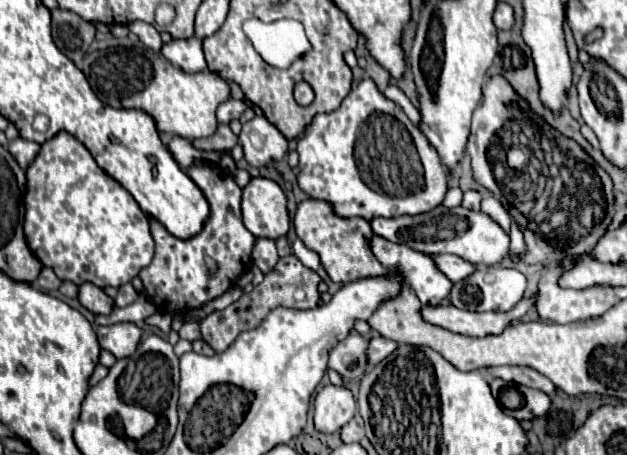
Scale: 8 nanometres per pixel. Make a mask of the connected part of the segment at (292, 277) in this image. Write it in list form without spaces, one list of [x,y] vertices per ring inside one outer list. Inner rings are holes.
[[[292,253],[286,257],[280,257],[276,267],[264,275],[264,281],[260,285],[256,285],[250,293],[242,293],[242,297],[238,301],[234,301],[232,305],[228,305],[226,309],[212,311],[210,315],[206,315],[200,321],[202,339],[216,353],[220,353],[232,345],[232,341],[236,339],[236,335],[240,335],[240,331],[248,331],[248,329],[256,327],[268,311],[272,311],[280,305],[292,307],[292,309],[314,309],[320,299],[318,283],[320,283],[318,273],[308,271],[306,267],[300,267],[300,261]]]

